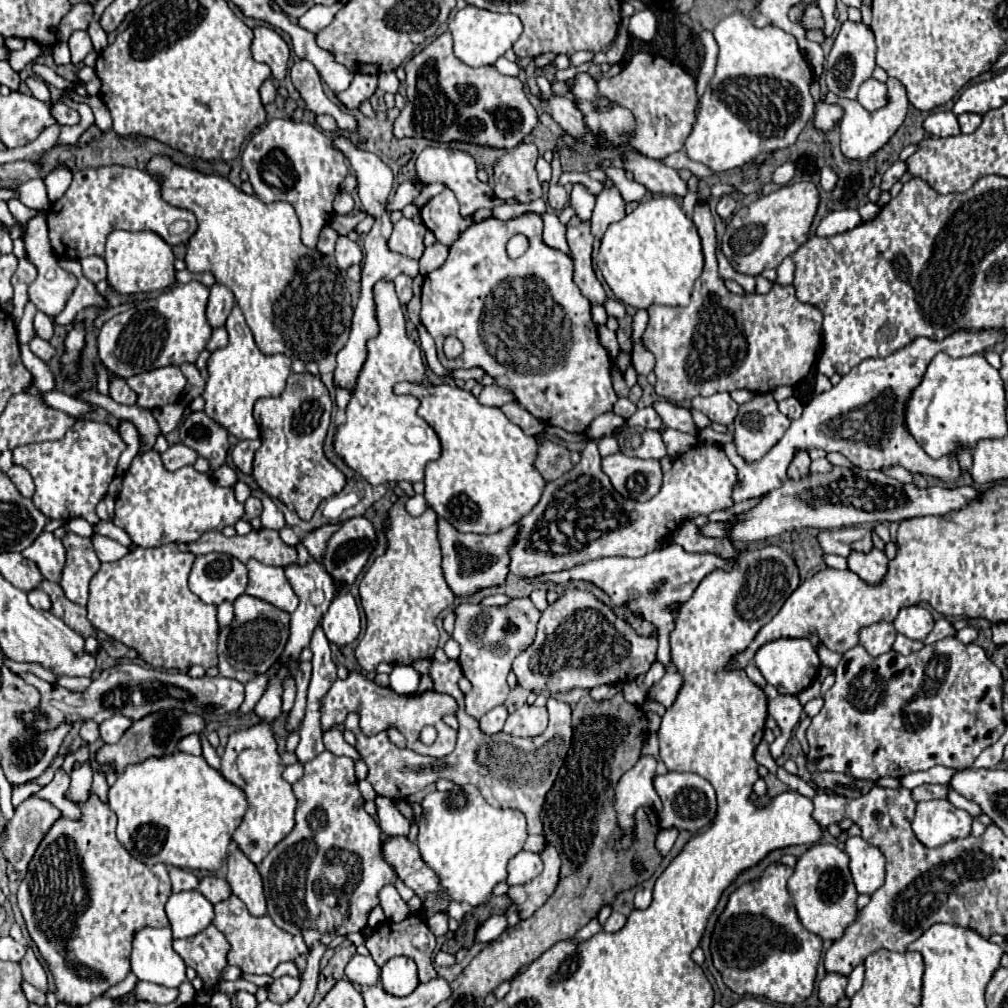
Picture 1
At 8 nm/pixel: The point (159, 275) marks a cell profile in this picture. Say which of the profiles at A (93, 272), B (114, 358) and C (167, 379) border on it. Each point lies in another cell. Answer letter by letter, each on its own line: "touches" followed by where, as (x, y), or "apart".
A: touches (105, 267)
B: touches (169, 287)
C: apart

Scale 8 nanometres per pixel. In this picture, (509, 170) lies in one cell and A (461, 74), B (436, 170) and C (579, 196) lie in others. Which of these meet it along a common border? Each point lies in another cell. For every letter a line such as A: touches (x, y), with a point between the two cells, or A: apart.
A: touches (516, 145)
B: touches (495, 193)
C: apart

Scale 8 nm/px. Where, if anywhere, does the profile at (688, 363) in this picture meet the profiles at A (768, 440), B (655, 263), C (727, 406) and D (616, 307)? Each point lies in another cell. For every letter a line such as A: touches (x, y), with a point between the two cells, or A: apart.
A: touches (762, 393)
B: touches (696, 279)
C: touches (708, 395)
D: apart

